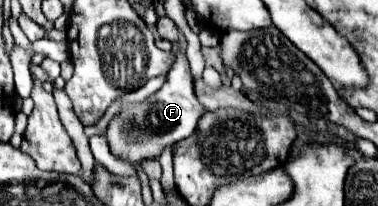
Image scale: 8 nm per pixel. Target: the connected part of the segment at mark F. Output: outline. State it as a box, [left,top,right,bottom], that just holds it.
[106,51,206,163]

